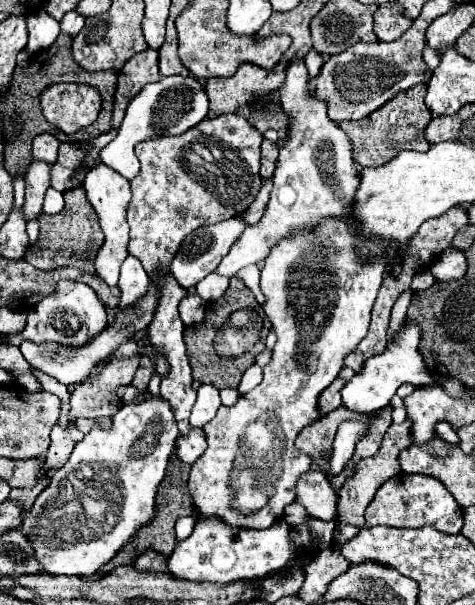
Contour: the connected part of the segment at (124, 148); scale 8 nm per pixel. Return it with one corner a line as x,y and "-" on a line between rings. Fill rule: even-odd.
169,75
157,83
147,83
141,91
131,99
125,111
125,119
117,131
117,137
105,145
101,151
101,161
108,167
115,169
127,179
133,179
140,171
140,162
135,159
135,145
139,141
157,139
163,135
183,135
187,129
203,121
209,113
209,99
205,93
205,81
195,75

